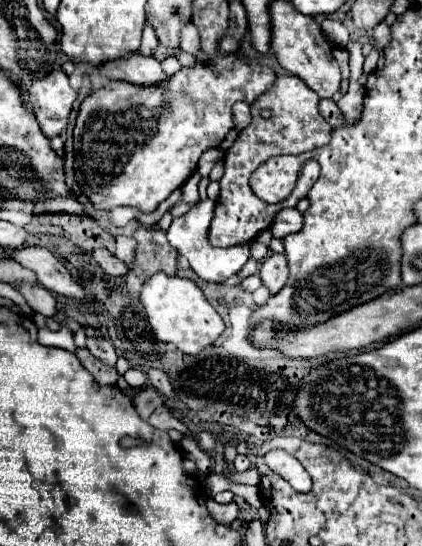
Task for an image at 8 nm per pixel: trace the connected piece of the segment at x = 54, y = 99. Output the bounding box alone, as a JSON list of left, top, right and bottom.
[29,71,77,137]

